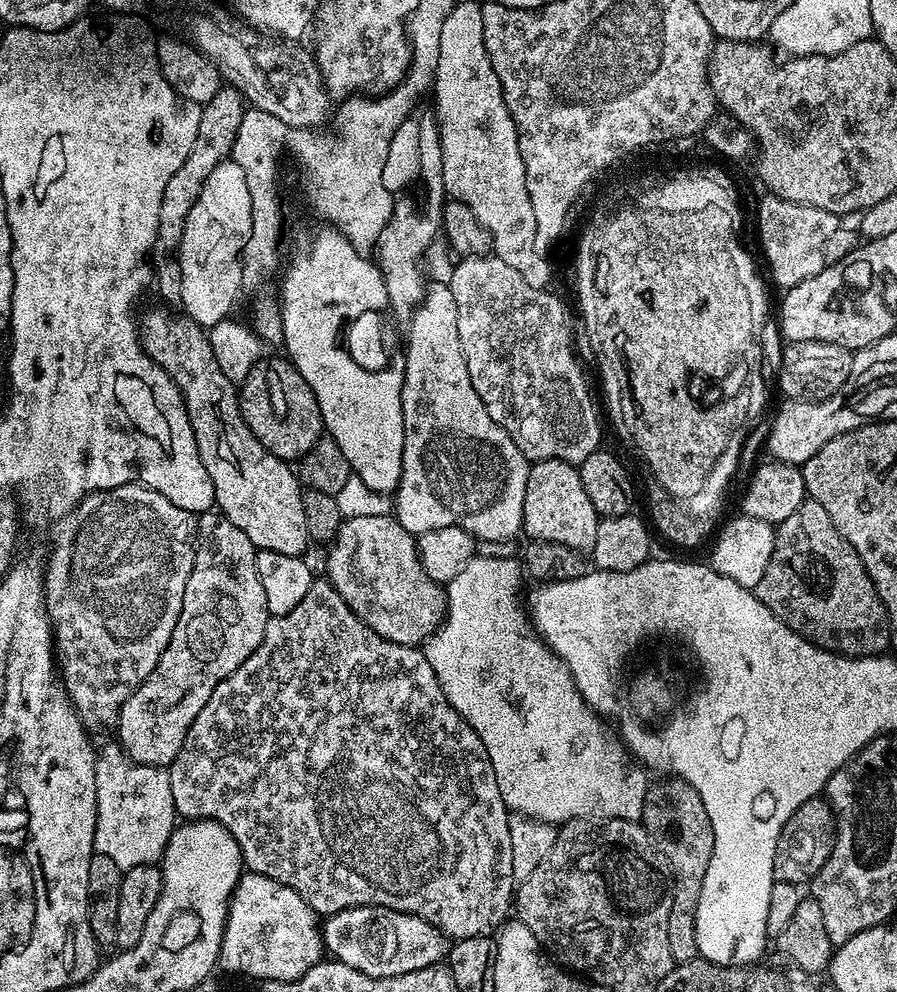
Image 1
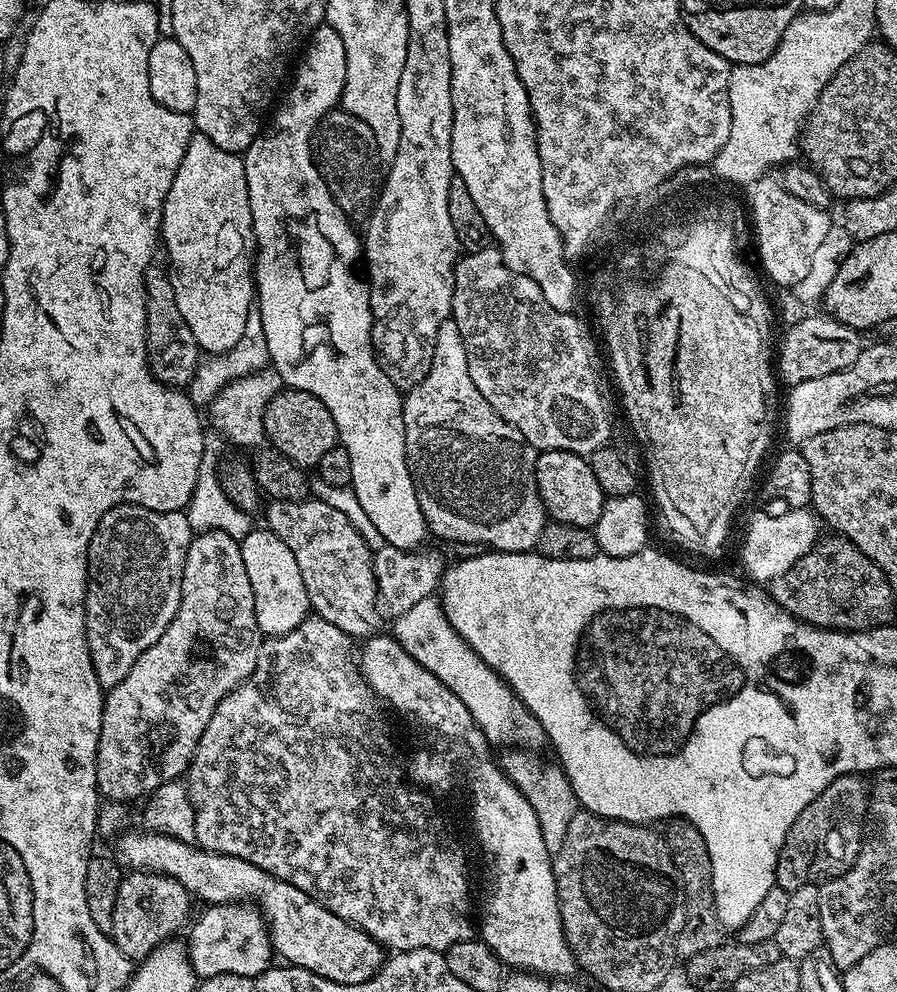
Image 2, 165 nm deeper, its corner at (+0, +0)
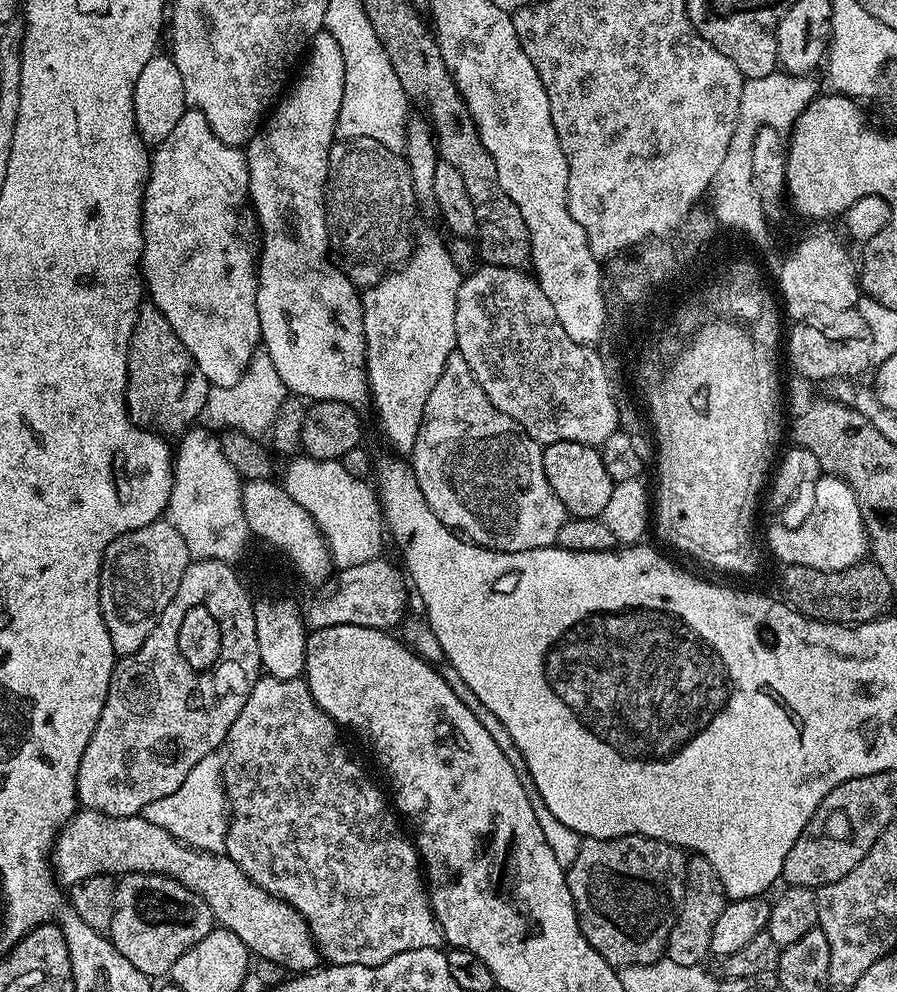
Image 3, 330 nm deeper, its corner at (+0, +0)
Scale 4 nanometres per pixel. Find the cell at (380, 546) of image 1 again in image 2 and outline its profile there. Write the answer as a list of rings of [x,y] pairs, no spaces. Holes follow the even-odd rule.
[[[315,498],[274,500],[267,506],[269,508],[266,527],[278,534],[278,538],[282,538],[282,542],[286,542],[286,546],[290,546],[294,553],[298,570],[302,570],[302,583],[306,585],[309,609],[326,622],[334,622],[338,630],[342,630],[354,640],[365,640],[377,635],[381,631],[382,608],[376,595],[376,575],[372,565],[374,552],[362,538],[362,534],[358,534],[350,518],[346,518],[342,510],[334,510],[334,506],[326,506],[326,502]]]

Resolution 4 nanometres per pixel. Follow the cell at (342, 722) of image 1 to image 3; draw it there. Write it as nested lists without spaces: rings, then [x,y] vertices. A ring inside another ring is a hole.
[[[267,674],[256,681],[254,690],[250,690],[250,698],[246,698],[246,706],[242,706],[242,714],[234,718],[234,726],[230,726],[224,757],[224,793],[228,796],[228,833],[224,843],[226,855],[241,868],[258,886],[262,886],[272,896],[285,900],[289,906],[308,924],[316,938],[316,946],[320,955],[329,965],[357,964],[358,966],[374,966],[402,954],[406,950],[422,950],[423,948],[440,948],[444,944],[444,935],[436,923],[432,913],[432,901],[428,898],[426,872],[422,867],[420,853],[411,835],[404,833],[401,817],[390,803],[385,789],[375,784],[368,777],[368,772],[352,757],[352,752],[340,741],[341,725],[331,720],[314,702],[308,689],[308,681],[303,678],[283,680]]]

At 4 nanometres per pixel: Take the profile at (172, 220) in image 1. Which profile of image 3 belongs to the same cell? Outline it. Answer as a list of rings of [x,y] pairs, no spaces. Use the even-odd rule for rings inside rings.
[[[141,303],[128,351],[128,389],[124,392],[124,398],[128,401],[129,416],[141,428],[151,428],[161,434],[183,433],[200,420],[200,411],[202,406],[206,406],[209,387],[208,379],[204,377],[202,370],[198,370],[190,350],[186,350],[178,334],[174,334],[174,326],[170,326],[166,314],[156,304]]]

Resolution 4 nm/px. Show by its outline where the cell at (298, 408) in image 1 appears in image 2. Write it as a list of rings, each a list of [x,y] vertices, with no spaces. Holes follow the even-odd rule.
[[[285,387],[277,393],[269,402],[264,424],[267,443],[286,454],[290,462],[305,470],[315,469],[319,460],[325,457],[340,439],[330,410],[326,410],[326,406],[322,406],[322,402],[314,398],[314,394],[297,388]]]

